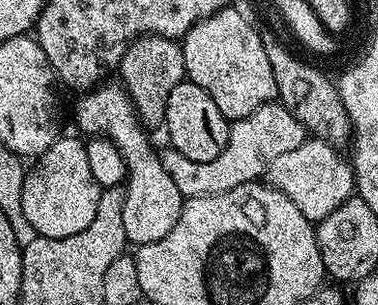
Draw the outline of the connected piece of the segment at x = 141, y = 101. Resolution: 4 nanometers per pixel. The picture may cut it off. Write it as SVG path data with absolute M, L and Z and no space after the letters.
M144 34L130 44L124 52L122 63L116 67L120 85L132 100L138 119L147 128L165 127L166 113L168 112L168 95L172 88L186 78L184 68L184 52L175 39L165 38L159 34Z

